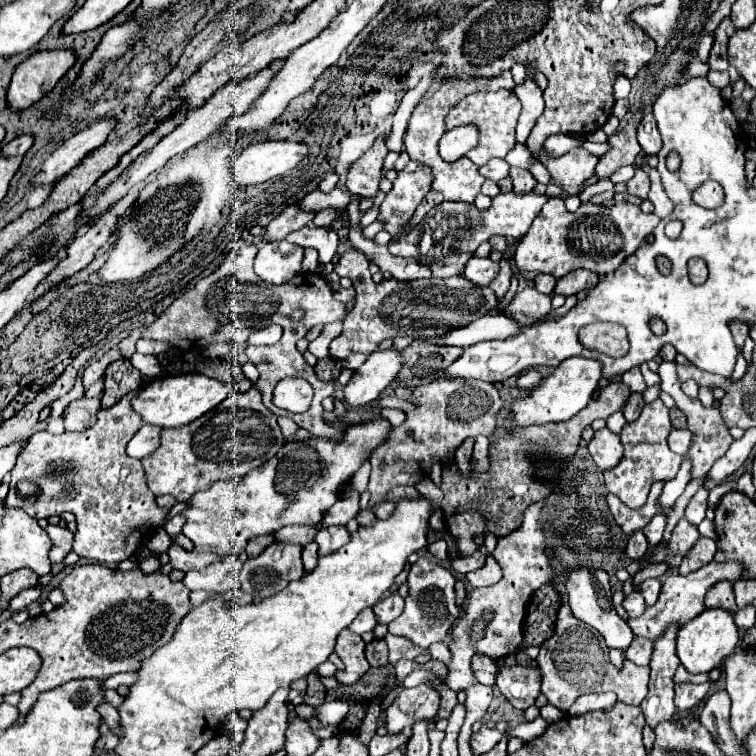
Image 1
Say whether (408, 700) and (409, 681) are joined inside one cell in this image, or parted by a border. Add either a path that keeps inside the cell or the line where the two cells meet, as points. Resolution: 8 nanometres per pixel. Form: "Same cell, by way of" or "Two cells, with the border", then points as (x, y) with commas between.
Two cells, with the border (405, 688), (413, 688), (419, 686), (421, 683), (424, 683), (428, 680), (436, 682), (436, 684), (440, 684)

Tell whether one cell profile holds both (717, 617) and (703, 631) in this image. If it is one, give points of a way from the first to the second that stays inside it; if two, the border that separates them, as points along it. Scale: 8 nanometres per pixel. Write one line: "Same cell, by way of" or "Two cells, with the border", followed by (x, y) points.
Same cell, by way of (713, 627)

